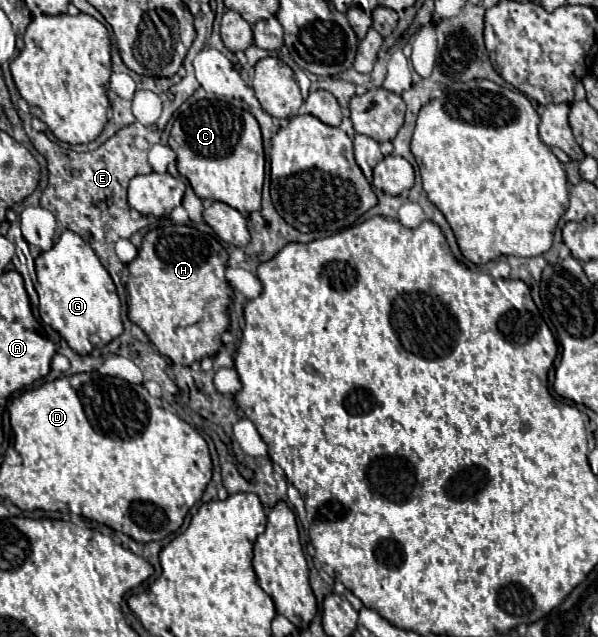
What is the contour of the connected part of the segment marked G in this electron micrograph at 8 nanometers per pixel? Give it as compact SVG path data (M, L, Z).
M64 231L50 251L40 253L36 259L36 277L42 322L58 331L78 355L88 355L124 332L116 287L92 247L74 231Z

